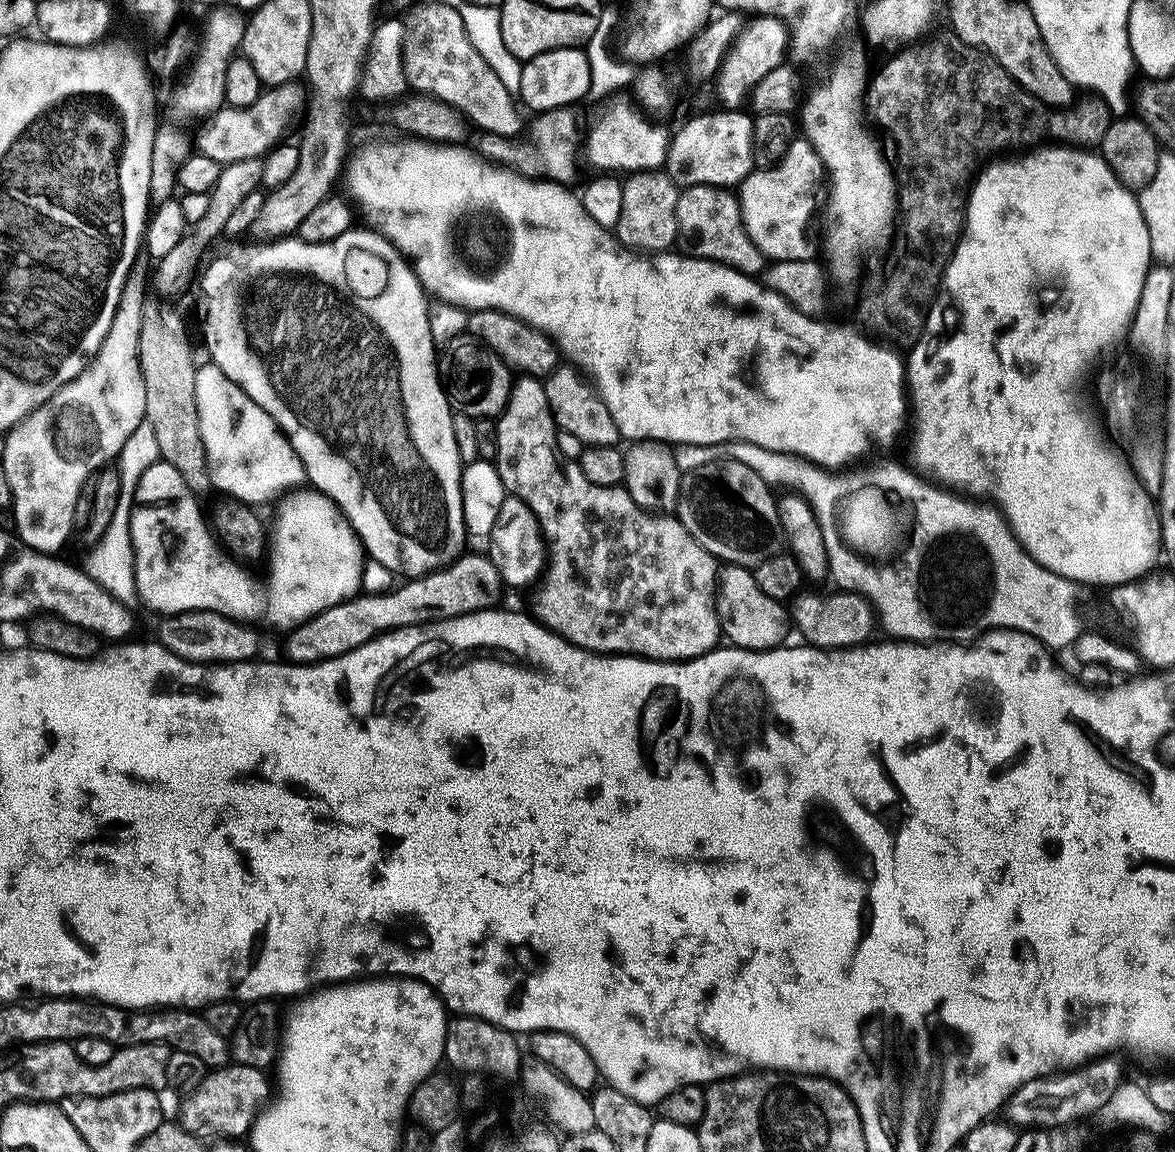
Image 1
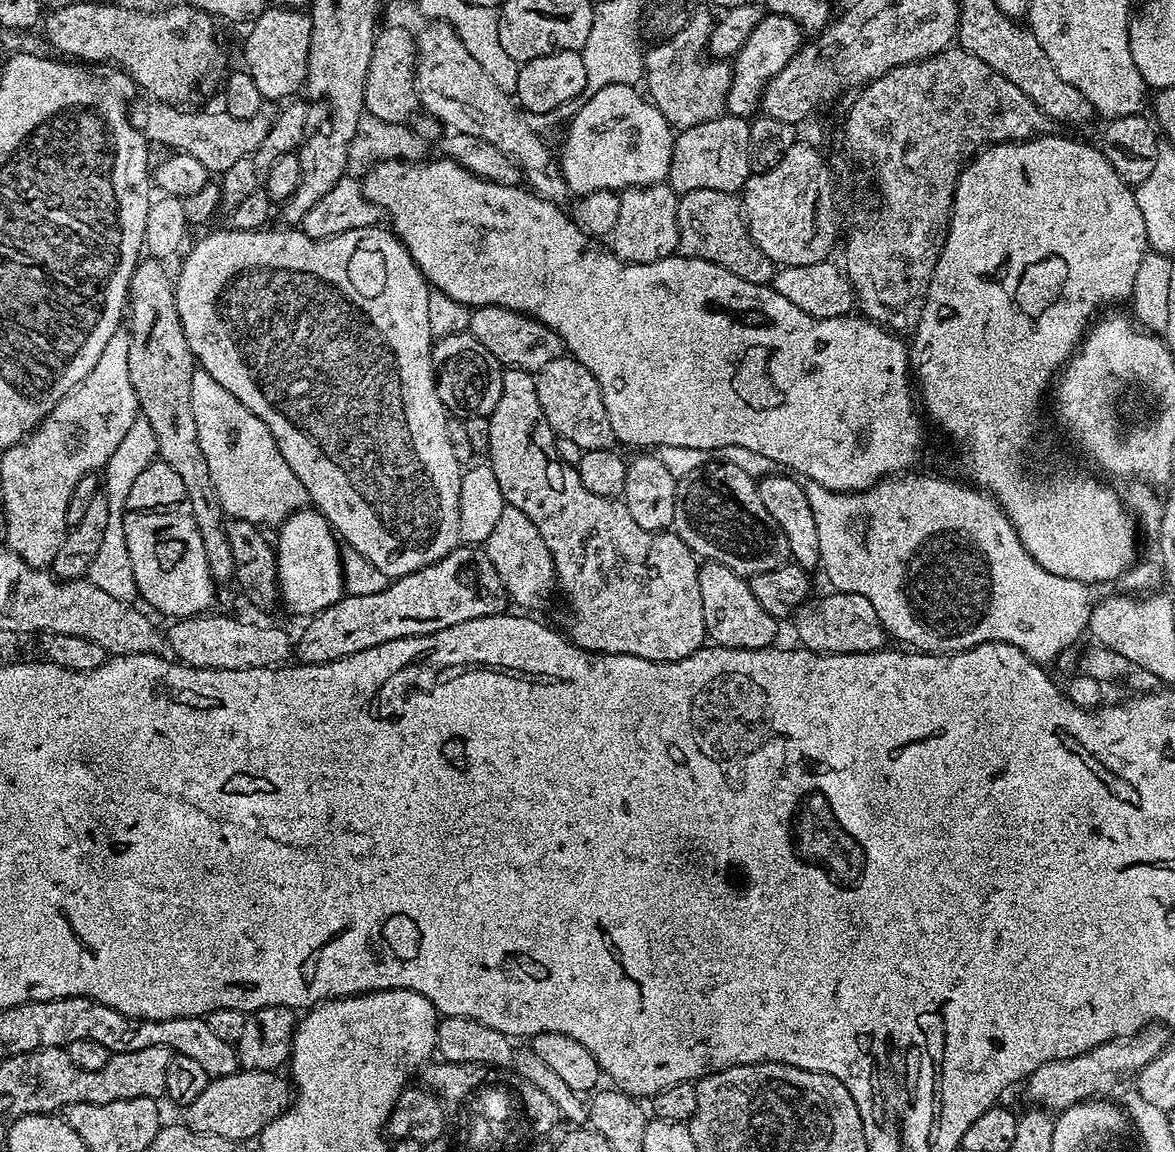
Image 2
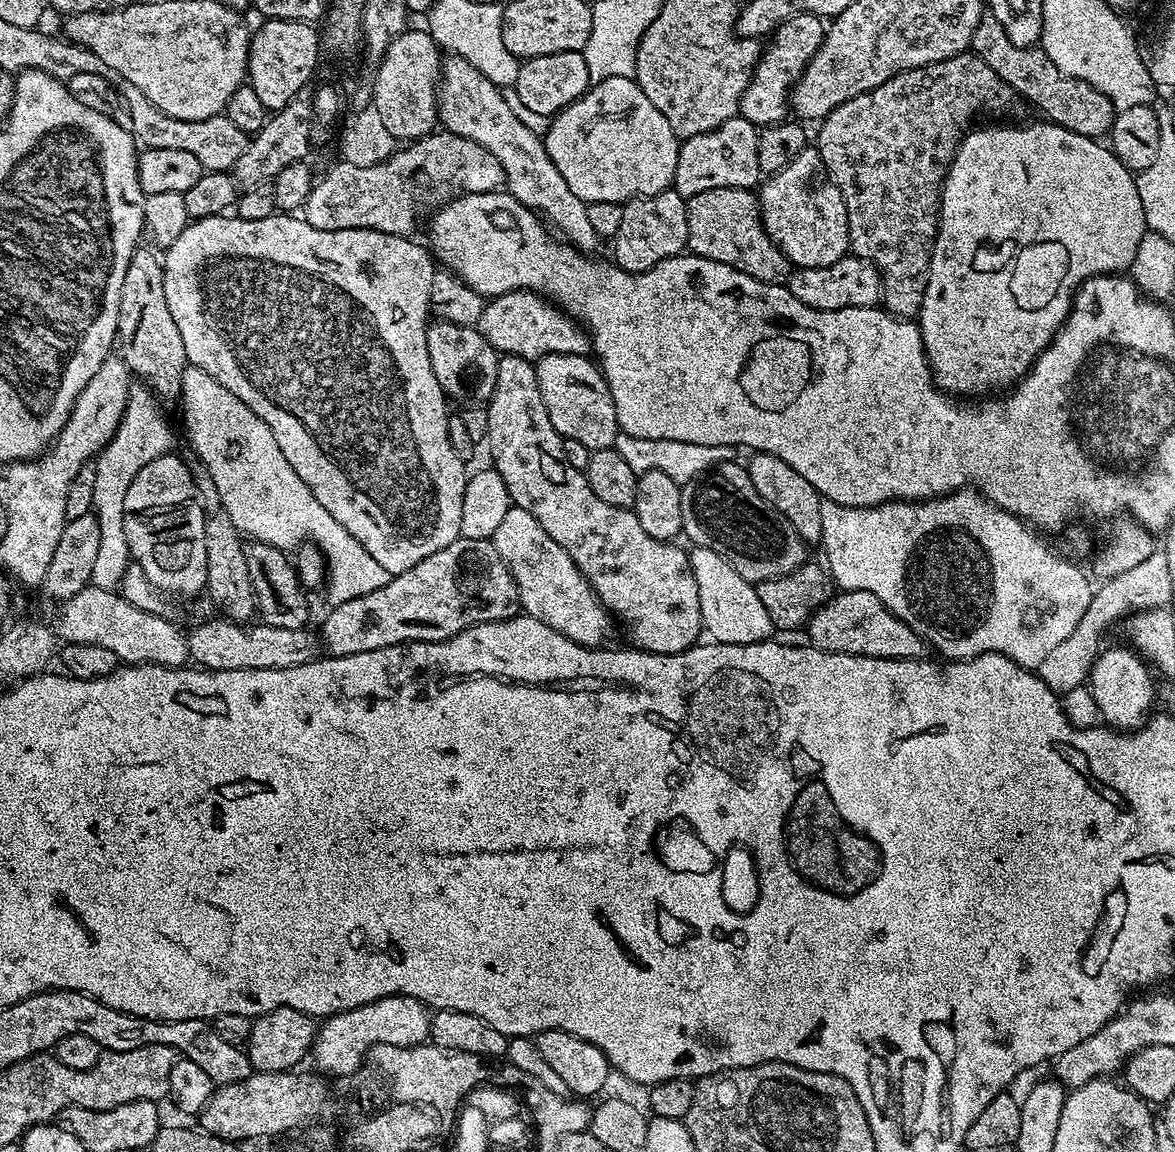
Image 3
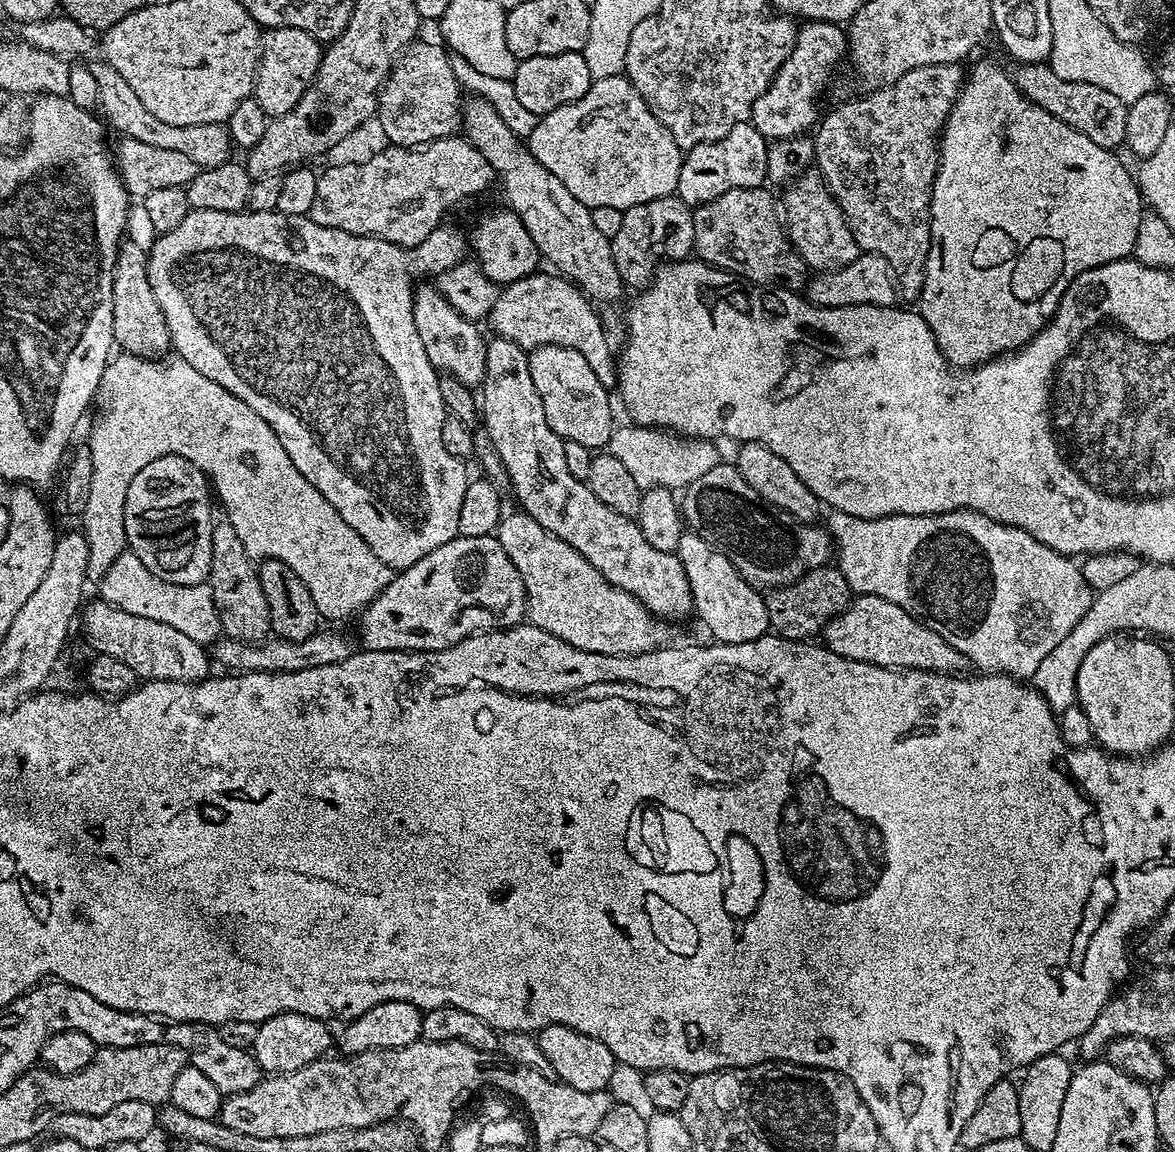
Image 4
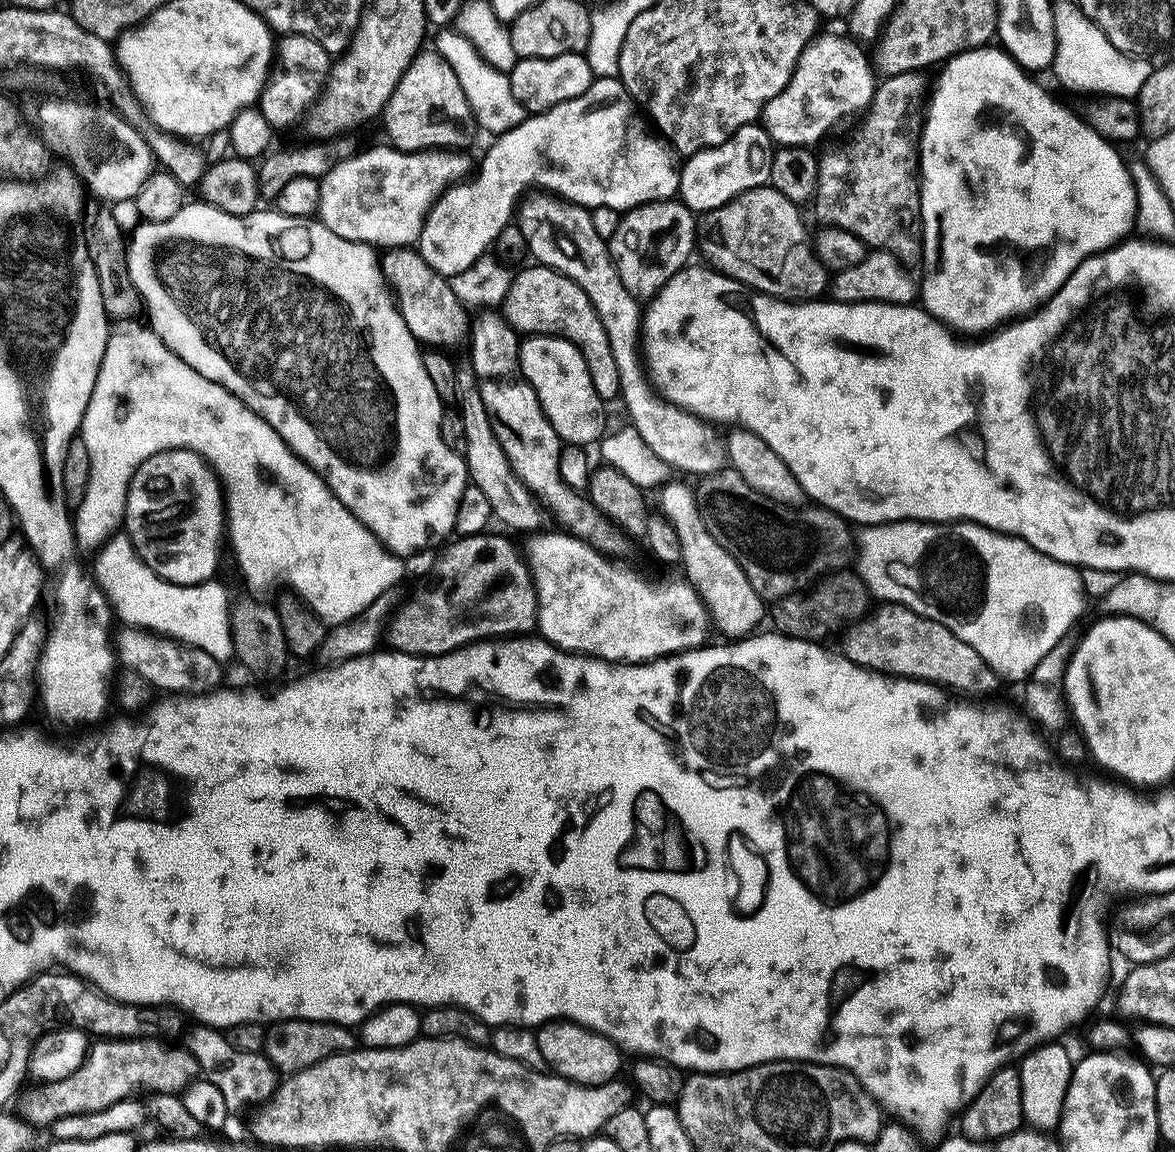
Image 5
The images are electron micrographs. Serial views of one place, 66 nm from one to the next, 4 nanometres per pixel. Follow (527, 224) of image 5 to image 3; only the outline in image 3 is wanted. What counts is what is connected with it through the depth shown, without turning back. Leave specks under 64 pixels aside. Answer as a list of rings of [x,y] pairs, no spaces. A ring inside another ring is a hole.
[[[461,56],[443,57],[442,79],[438,85],[438,120],[447,131],[470,138],[470,142],[478,142],[478,146],[486,146],[486,150],[502,162],[506,188],[514,198],[543,217],[572,247],[584,254],[595,253],[595,248],[602,244],[602,237],[590,222],[588,205],[566,186],[566,178],[558,174],[558,166],[554,166],[550,154],[546,154],[543,139],[518,120],[506,104],[503,91]]]

